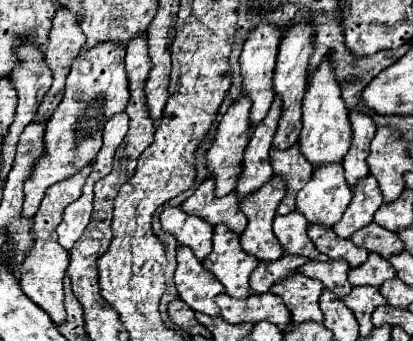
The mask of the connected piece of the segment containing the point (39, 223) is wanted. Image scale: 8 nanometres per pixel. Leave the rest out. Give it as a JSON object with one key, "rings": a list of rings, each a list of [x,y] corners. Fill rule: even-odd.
{"rings":[[[91,163],[85,165],[85,169],[79,169],[73,177],[59,181],[57,185],[51,185],[45,191],[45,197],[41,201],[41,207],[35,215],[35,225],[33,225],[33,235],[35,235],[35,245],[31,247],[31,251],[27,253],[23,265],[21,265],[21,287],[25,291],[25,295],[37,303],[43,311],[49,313],[49,317],[59,325],[65,321],[65,307],[63,307],[63,277],[65,277],[65,269],[69,265],[69,253],[59,245],[57,241],[57,233],[55,227],[61,223],[61,213],[65,211],[67,205],[71,205],[73,201],[77,201],[81,197],[81,189],[85,179],[91,173]]]}

